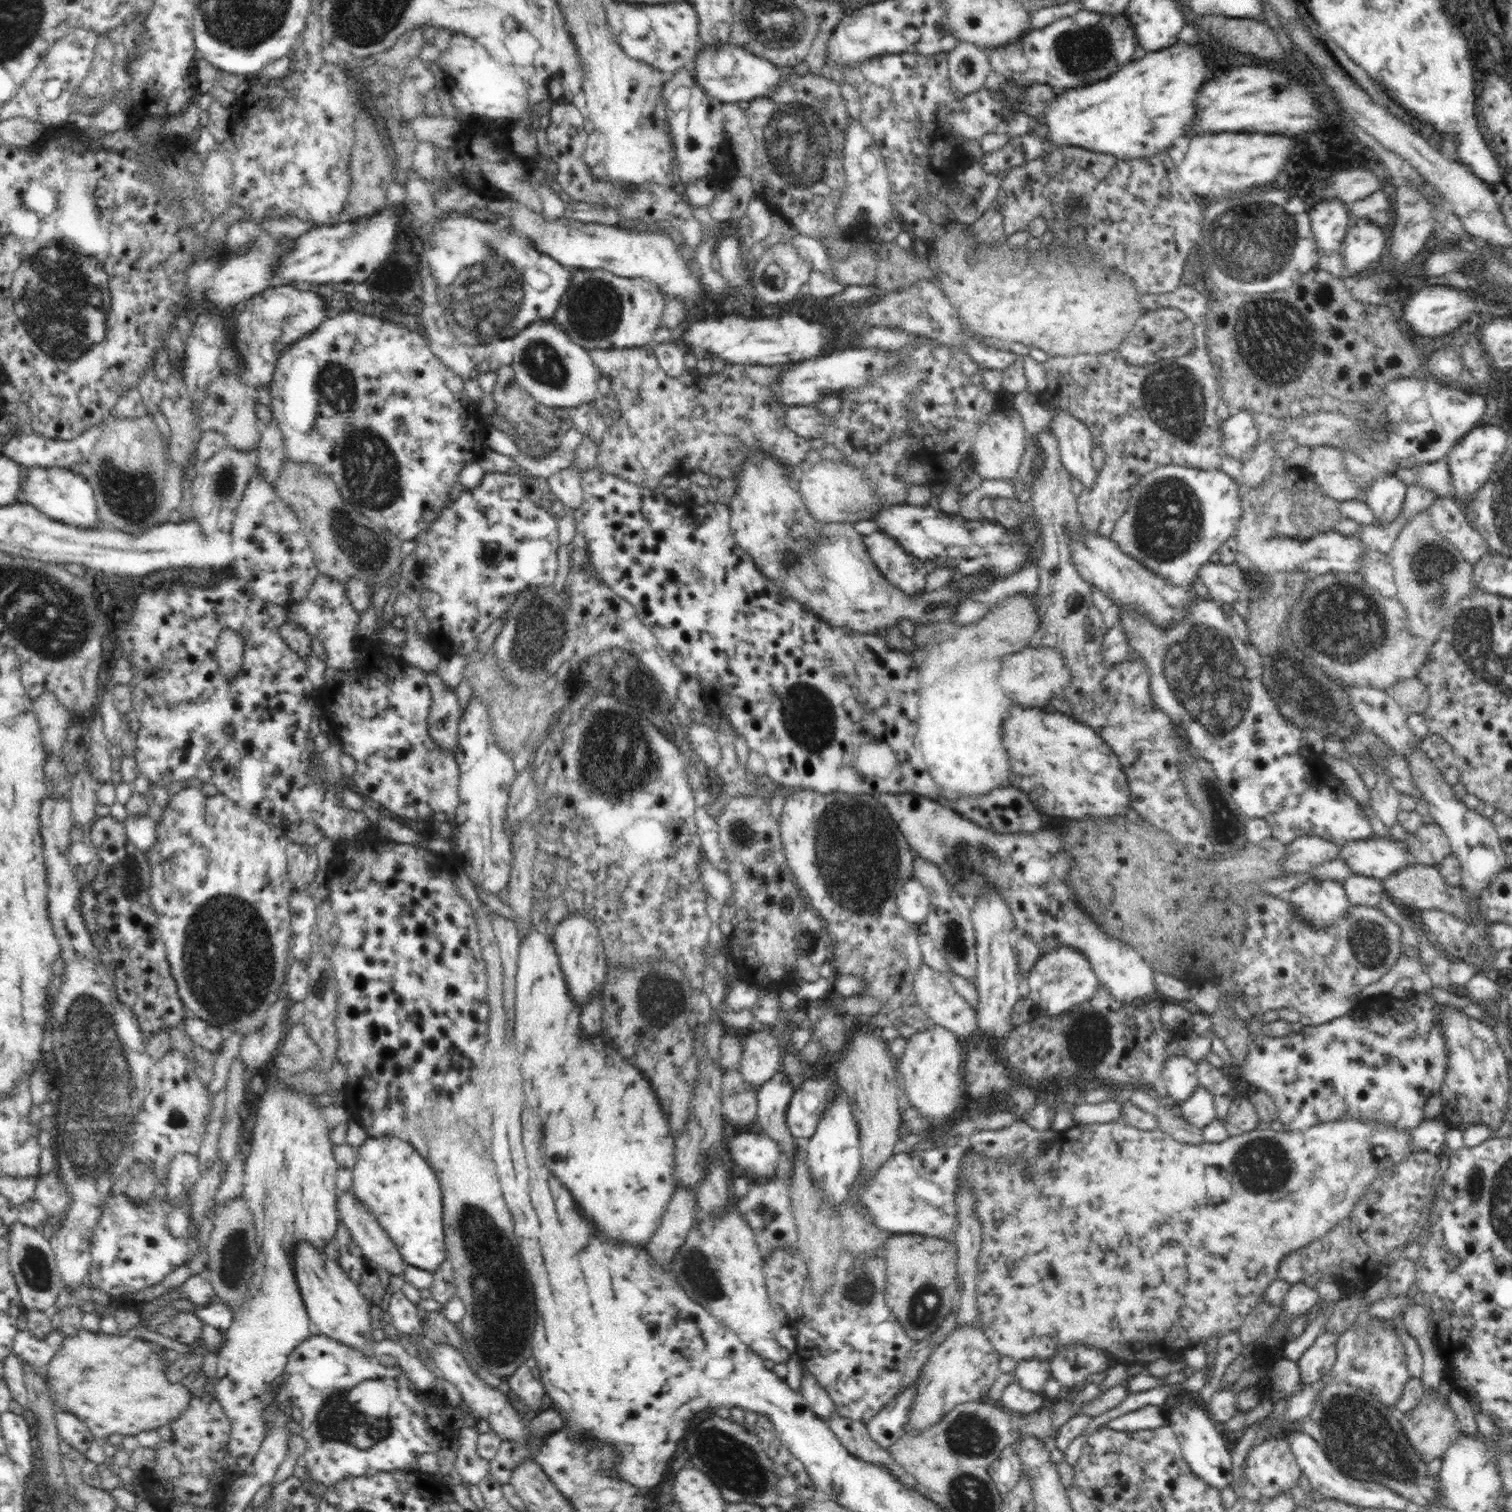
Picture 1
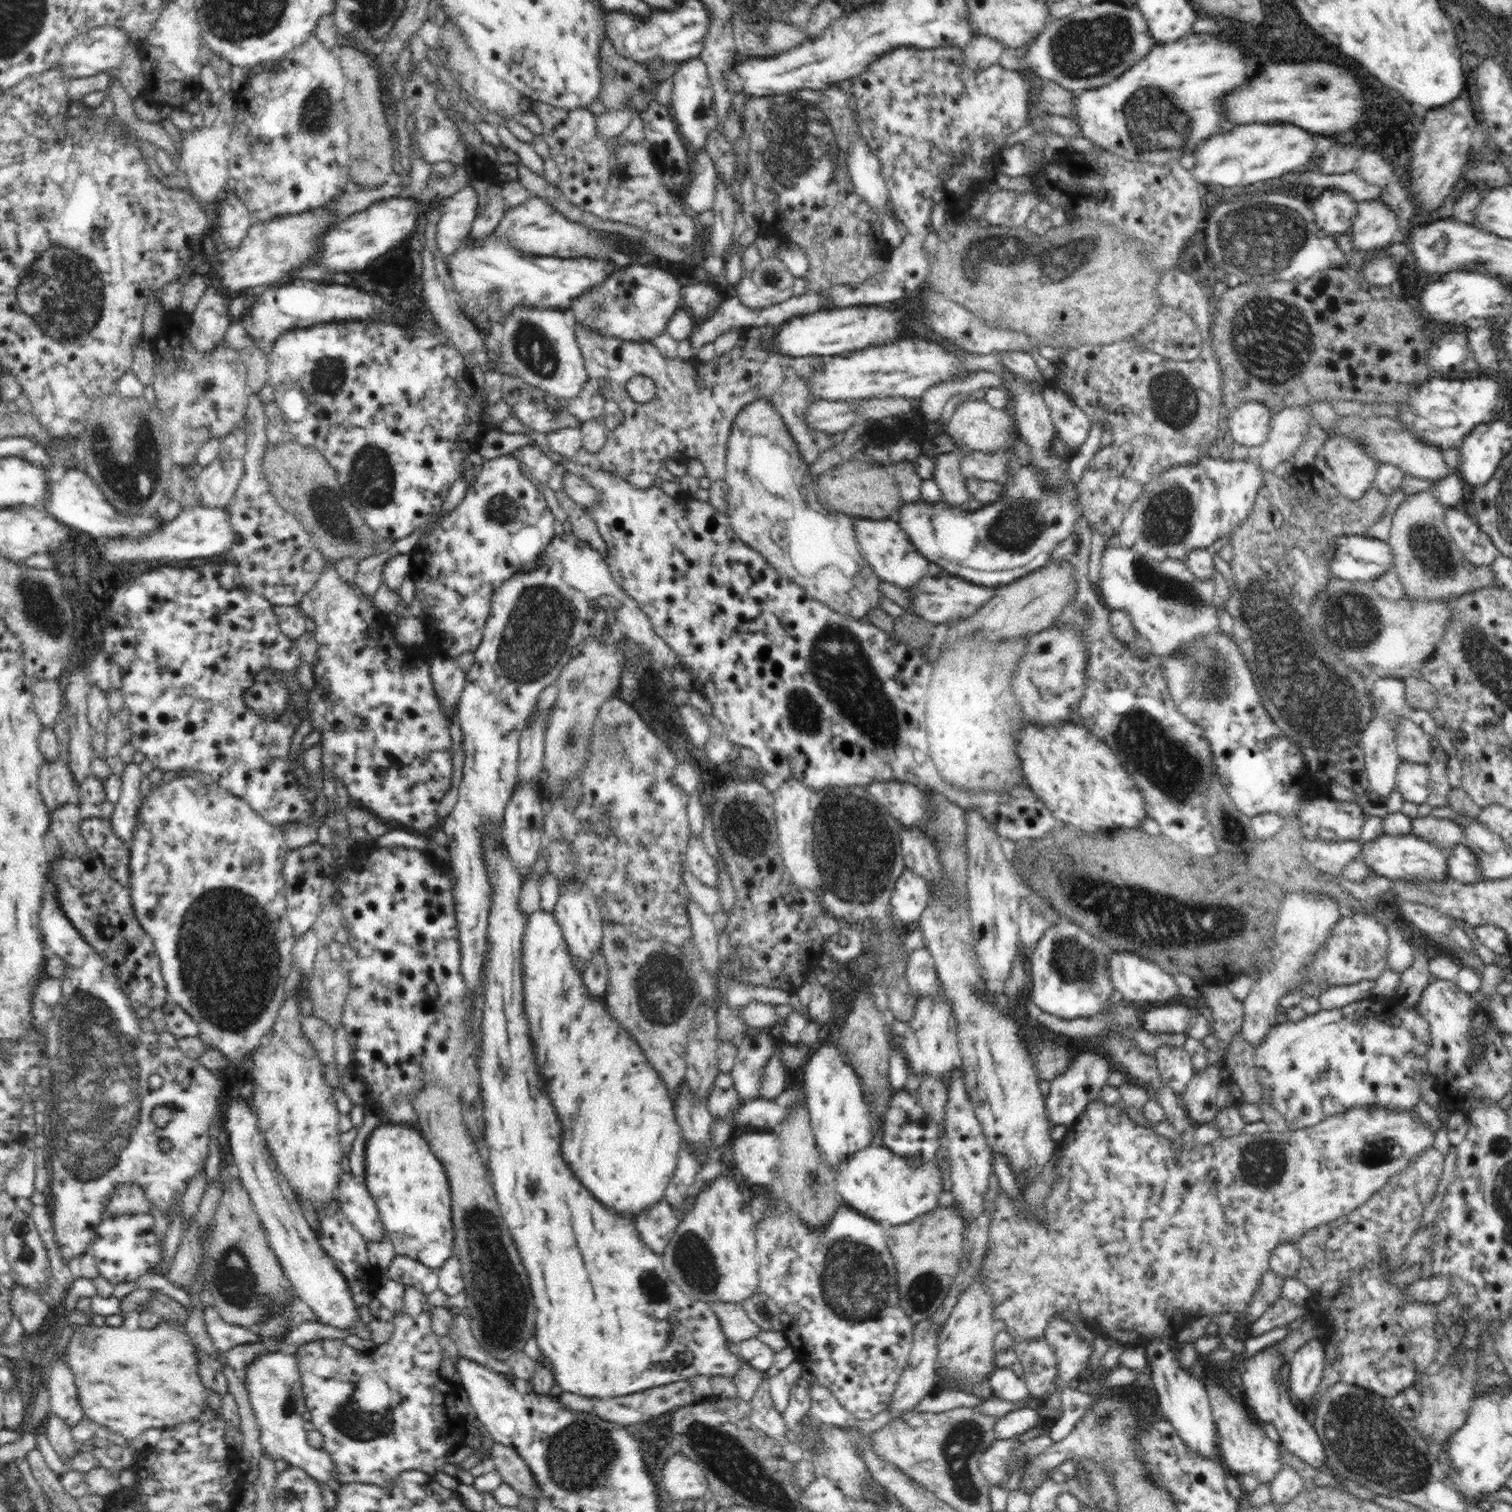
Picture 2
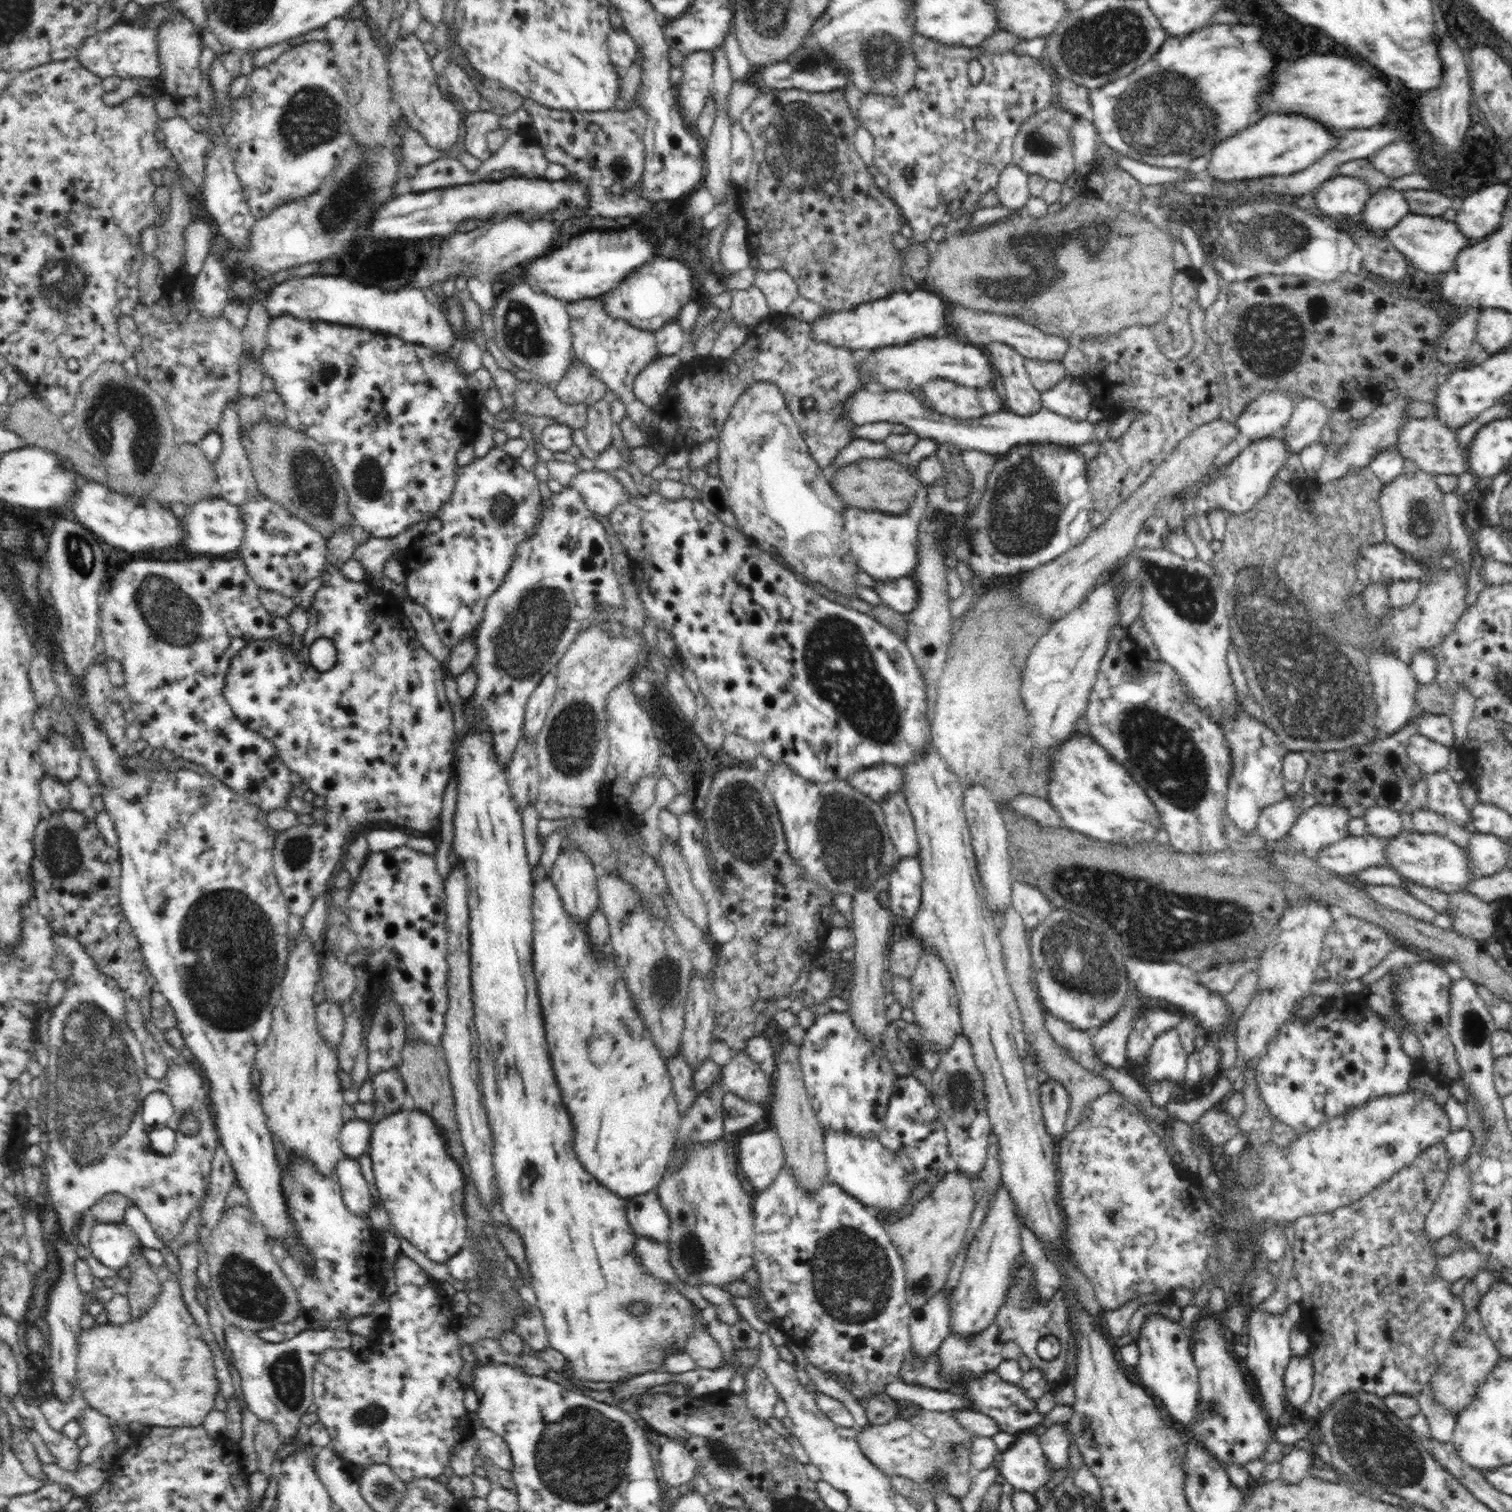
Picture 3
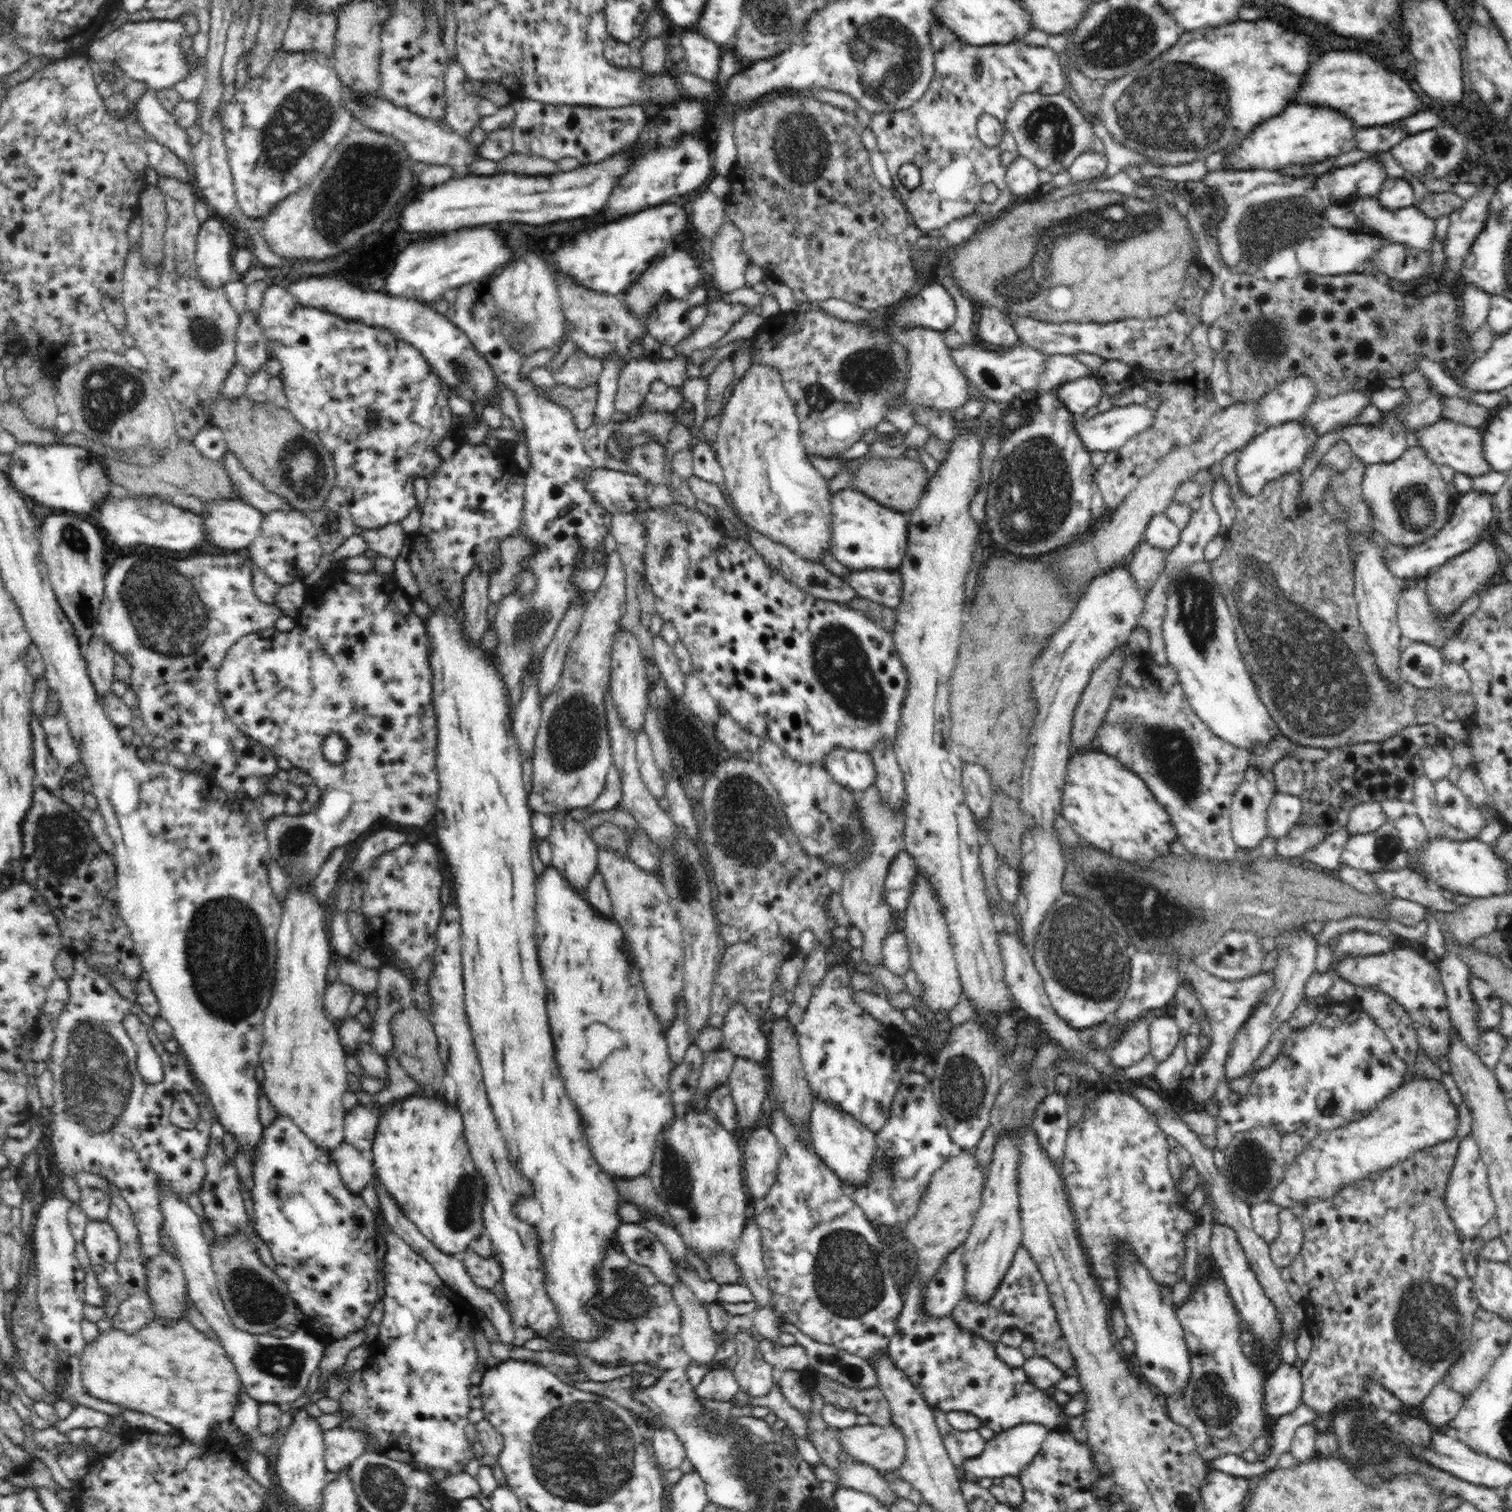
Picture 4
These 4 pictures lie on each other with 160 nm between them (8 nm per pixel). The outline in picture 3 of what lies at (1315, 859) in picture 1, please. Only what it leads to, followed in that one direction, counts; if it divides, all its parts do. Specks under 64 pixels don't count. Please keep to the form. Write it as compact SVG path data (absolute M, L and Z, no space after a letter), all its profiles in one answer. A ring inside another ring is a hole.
M1347 836L1324 847L1317 862L1336 875L1353 877L1371 867L1387 866L1385 844L1389 838L1381 836Z

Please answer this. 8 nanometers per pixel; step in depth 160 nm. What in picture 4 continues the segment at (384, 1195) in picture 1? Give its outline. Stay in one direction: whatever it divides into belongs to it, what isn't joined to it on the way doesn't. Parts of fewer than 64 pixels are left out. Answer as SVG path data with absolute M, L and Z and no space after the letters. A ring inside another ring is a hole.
M424 1094L398 1100L390 1110L379 1112L372 1150L376 1179L398 1203L400 1211L438 1250L444 1254L461 1255L468 1249L470 1242L484 1233L482 1212L486 1202L486 1183L470 1158L463 1120L455 1103L448 1103L445 1097Z

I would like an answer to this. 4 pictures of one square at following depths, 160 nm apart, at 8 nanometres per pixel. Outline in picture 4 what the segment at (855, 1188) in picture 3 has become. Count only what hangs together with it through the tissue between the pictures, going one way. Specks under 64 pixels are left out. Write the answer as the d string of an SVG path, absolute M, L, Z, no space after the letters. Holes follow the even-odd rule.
M818 1098L812 1104L809 1132L814 1152L842 1183L862 1187L871 1180L871 1169L877 1152L875 1133L851 1114L836 1108L831 1102Z

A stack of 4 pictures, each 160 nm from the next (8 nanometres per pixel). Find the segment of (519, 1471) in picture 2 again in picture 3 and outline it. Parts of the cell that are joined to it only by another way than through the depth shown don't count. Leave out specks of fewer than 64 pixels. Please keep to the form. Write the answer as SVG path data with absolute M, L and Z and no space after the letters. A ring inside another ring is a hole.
M489 1428L473 1430L472 1437L478 1441L478 1454L487 1456L496 1466L512 1473L512 1455L507 1442Z

